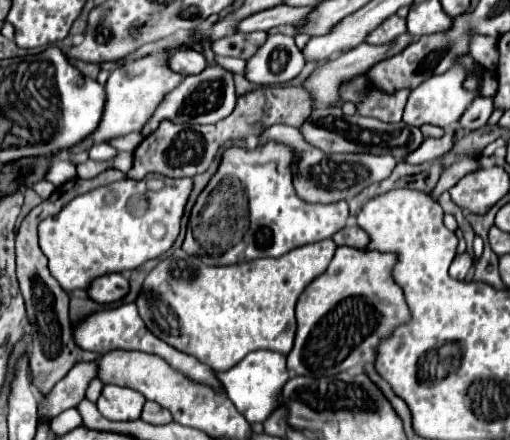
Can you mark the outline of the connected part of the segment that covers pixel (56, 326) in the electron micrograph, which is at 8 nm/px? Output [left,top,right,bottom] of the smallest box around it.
[16,169,128,393]

